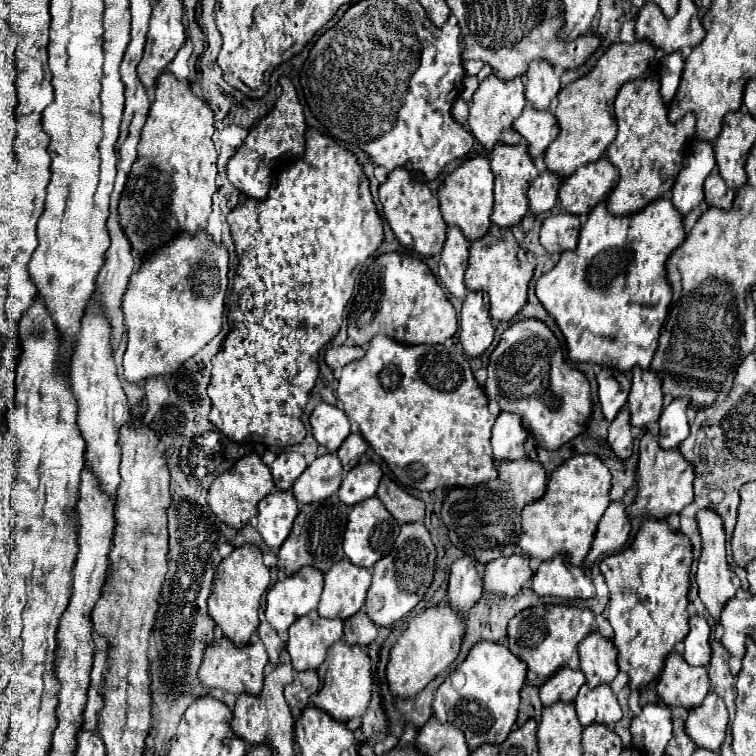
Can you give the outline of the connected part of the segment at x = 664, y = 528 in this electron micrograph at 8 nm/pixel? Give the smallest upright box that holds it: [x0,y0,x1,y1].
[600,521,692,689]

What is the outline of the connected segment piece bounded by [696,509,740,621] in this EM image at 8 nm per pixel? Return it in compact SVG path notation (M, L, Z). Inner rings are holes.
M702 509L702 511L698 511L698 527L700 527L700 535L702 535L702 555L700 555L698 573L696 573L698 597L706 605L708 613L714 617L714 621L718 621L726 601L730 601L736 595L736 591L740 587L740 579L726 563L726 535L724 535L722 519L714 511Z

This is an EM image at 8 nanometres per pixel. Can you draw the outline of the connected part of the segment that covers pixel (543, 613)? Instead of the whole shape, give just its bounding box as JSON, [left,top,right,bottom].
[508,605,594,687]

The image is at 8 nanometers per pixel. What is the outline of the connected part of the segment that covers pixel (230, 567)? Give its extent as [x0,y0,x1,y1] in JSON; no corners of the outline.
[208,545,270,647]

